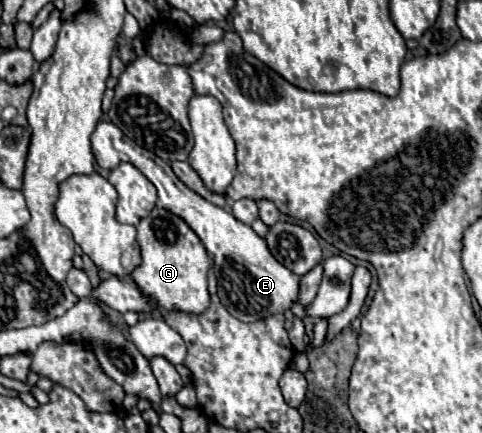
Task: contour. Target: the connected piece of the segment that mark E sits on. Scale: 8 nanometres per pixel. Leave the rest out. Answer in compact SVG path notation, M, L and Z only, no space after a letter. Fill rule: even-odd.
M100 121L96 131L92 133L92 149L96 161L102 169L114 169L122 161L132 163L140 169L158 189L158 207L168 209L170 213L182 217L190 229L202 239L208 253L214 259L214 273L218 281L218 297L222 305L240 321L260 321L276 313L284 313L298 301L300 291L300 277L286 269L282 263L274 259L268 251L268 245L262 237L258 237L250 225L240 223L232 213L226 209L202 199L198 193L190 191L172 171L172 167L158 159L152 151L136 145L130 137L126 137L114 123ZM228 263L228 265L226 265Z

